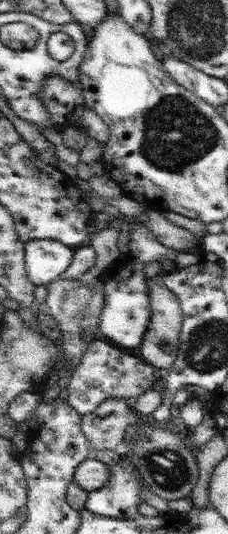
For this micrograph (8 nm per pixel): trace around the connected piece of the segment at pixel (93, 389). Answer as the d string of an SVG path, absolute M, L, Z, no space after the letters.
M104 338L104 341L96 339L88 345L86 353L82 353L80 365L74 369L71 376L67 387L69 392L67 401L80 415L86 415L108 398L120 397L130 401L139 398L142 393L151 389L155 382L161 380L162 374L138 355L132 357L116 347L110 347L110 343Z

